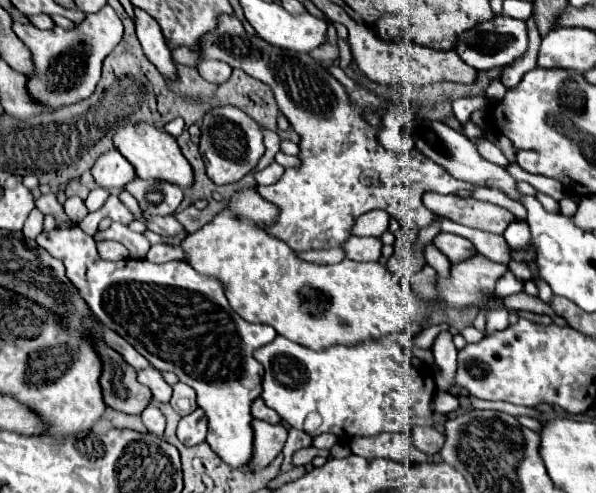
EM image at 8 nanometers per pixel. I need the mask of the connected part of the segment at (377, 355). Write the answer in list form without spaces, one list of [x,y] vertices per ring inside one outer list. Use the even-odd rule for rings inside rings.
[[[413,324],[406,331],[380,341],[354,347],[334,345],[322,351],[312,351],[278,335],[272,343],[256,351],[266,371],[260,397],[296,429],[304,429],[306,417],[318,413],[322,423],[314,429],[314,435],[334,433],[340,441],[384,431],[410,433],[412,425],[432,425],[430,401],[436,393],[434,376],[428,370],[419,373],[401,343],[407,341],[402,339],[404,336],[416,338],[421,330]]]

